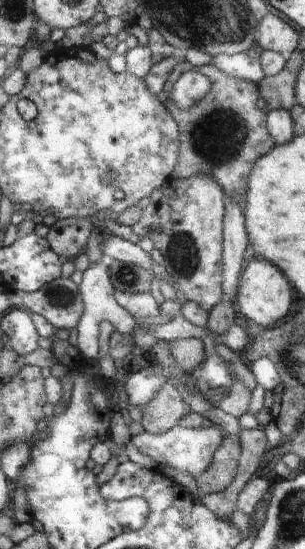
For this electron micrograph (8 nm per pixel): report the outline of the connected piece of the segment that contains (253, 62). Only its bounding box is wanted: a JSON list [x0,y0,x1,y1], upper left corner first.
[210,49,265,84]

